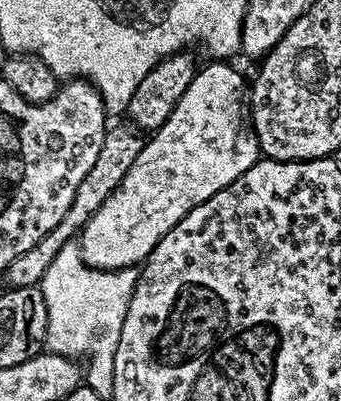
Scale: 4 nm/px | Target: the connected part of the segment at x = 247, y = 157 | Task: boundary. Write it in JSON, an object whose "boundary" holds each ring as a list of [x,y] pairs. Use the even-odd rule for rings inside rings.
{"boundary":[[[212,60],[209,66],[201,65],[195,76],[190,80],[190,88],[182,92],[182,100],[174,104],[174,112],[145,141],[144,147],[138,152],[138,160],[134,160],[134,168],[126,172],[122,184],[106,196],[106,200],[94,212],[84,229],[78,234],[78,254],[85,267],[96,270],[124,270],[127,266],[143,263],[150,251],[185,218],[198,204],[210,200],[222,188],[232,183],[233,178],[242,176],[261,157],[260,145],[256,142],[256,132],[252,129],[247,117],[236,122],[236,139],[232,142],[232,134],[224,130],[224,122],[220,119],[220,109],[228,102],[228,97],[235,92],[236,86],[232,77],[236,70],[224,60]],[[220,149],[236,149],[236,167],[232,170],[232,162],[228,158],[220,158]]]}

